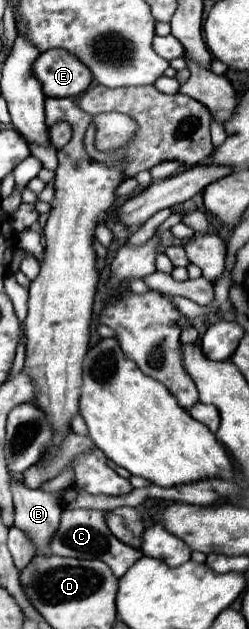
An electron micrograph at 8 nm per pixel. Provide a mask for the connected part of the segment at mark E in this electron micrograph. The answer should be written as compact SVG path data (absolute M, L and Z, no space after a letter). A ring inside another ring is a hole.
M64 49L40 53L34 63L34 75L42 83L46 97L78 97L92 83L90 69Z

